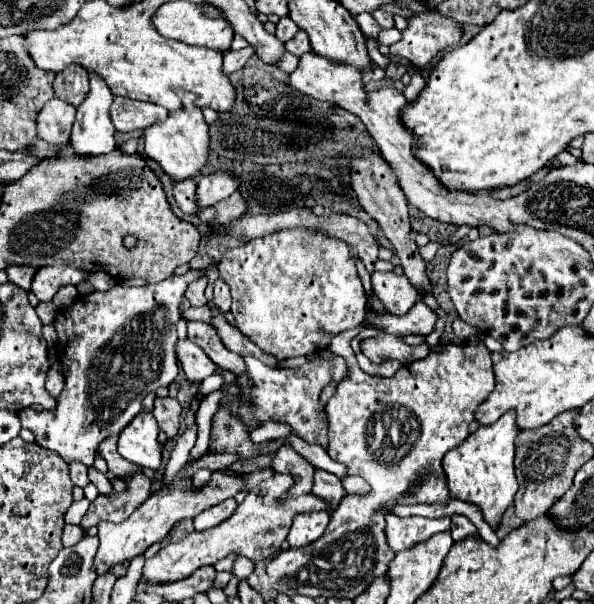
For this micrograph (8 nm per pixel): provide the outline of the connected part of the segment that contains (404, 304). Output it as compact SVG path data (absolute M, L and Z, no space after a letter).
M375 271L371 275L371 281L375 295L383 301L391 315L405 315L419 301L419 293L405 275L397 275L393 271Z

